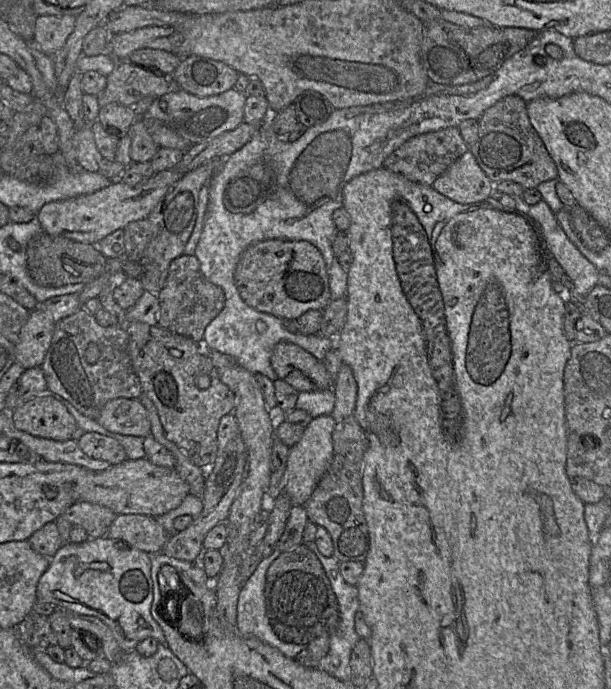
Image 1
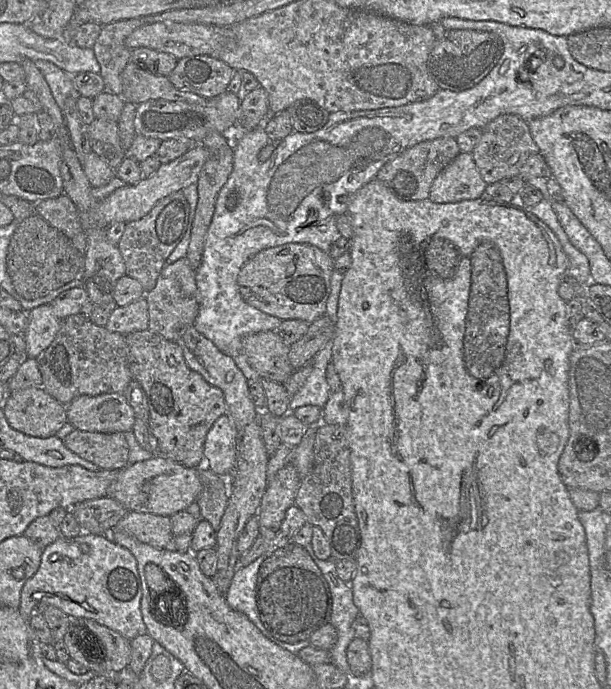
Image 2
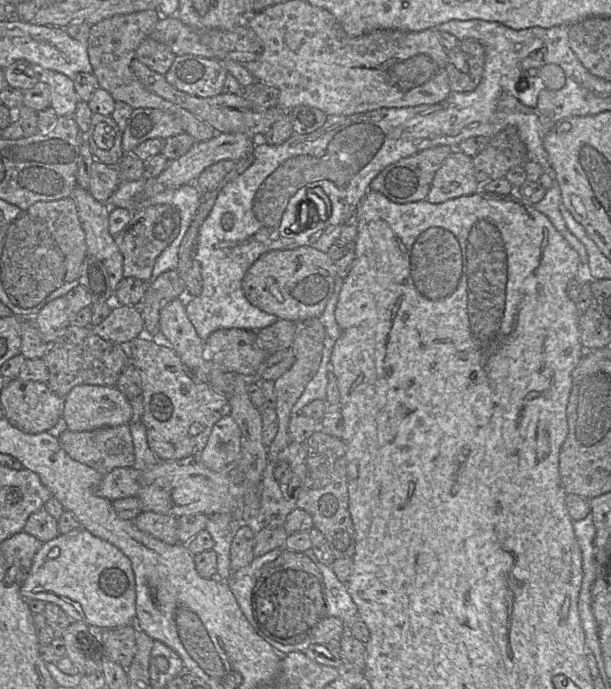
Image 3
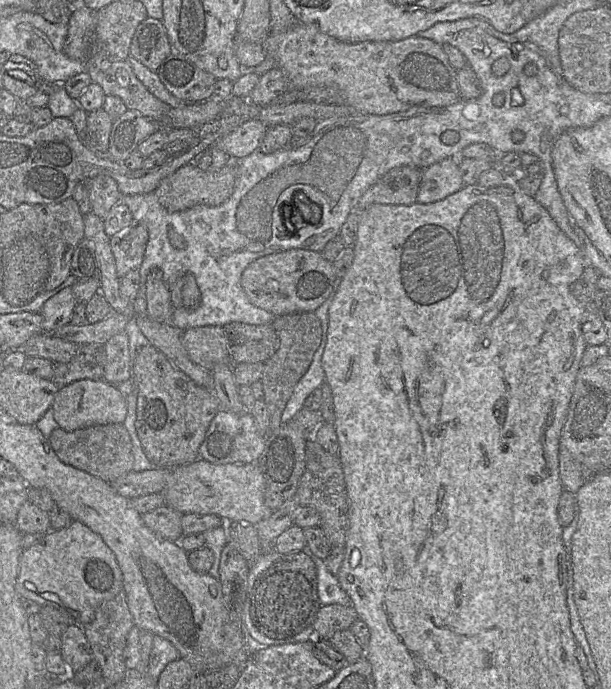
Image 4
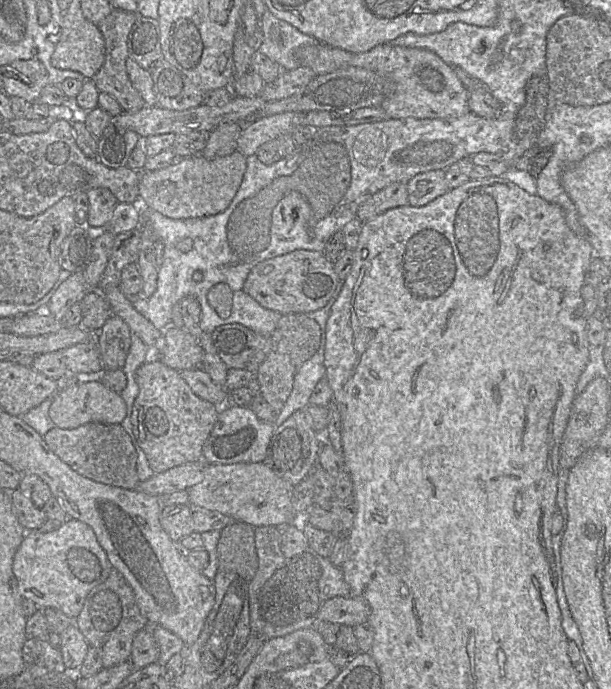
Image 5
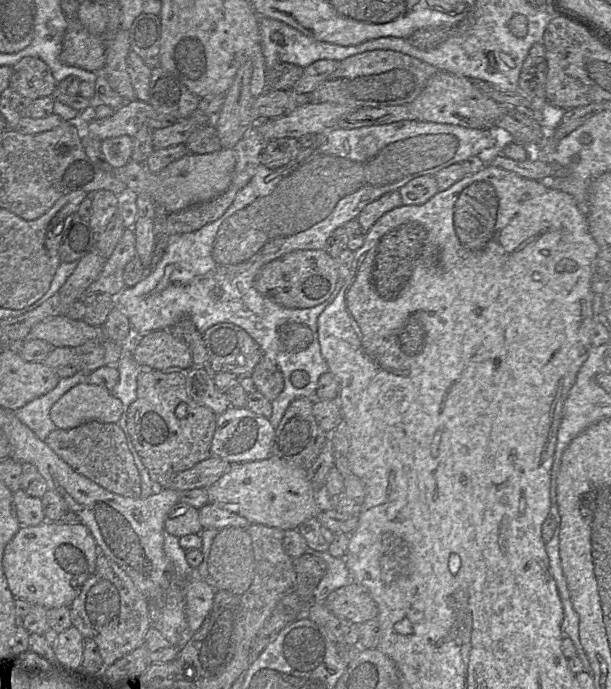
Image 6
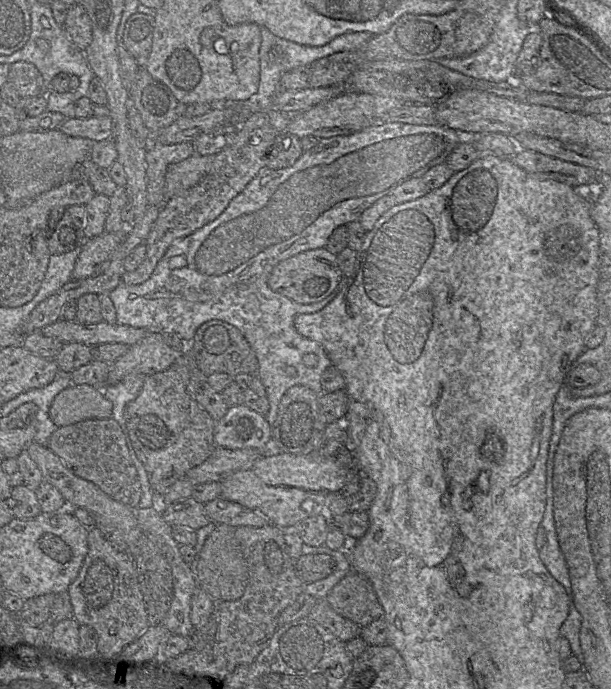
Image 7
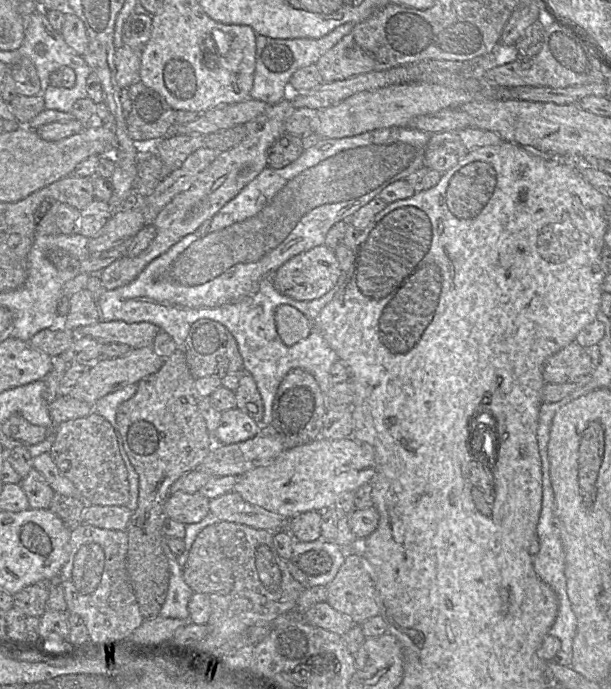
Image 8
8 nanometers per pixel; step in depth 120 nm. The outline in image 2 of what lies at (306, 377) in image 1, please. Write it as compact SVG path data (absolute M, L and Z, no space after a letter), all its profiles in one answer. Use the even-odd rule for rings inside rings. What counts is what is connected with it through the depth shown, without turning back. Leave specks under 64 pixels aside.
M262 331L242 339L243 354L261 379L284 383L295 369L288 358L290 345L275 331Z

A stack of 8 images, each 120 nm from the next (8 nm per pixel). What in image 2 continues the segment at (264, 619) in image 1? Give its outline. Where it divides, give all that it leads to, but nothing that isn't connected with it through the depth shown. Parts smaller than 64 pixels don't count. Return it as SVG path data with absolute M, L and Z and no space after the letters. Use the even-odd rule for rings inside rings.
M277 543L270 545L270 549L264 552L248 566L237 567L230 587L225 594L225 599L233 610L246 615L268 640L297 655L301 649L311 645L309 640L303 640L297 643L286 643L274 638L261 622L256 604L258 572L261 564L274 552L276 544Z

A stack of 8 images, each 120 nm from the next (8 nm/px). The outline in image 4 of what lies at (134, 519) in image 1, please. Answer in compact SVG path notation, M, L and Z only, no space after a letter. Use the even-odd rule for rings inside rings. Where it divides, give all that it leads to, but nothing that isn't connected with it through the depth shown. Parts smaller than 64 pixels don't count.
M163 505L142 515L144 524L158 536L172 542L179 542L183 537L181 519L183 514Z

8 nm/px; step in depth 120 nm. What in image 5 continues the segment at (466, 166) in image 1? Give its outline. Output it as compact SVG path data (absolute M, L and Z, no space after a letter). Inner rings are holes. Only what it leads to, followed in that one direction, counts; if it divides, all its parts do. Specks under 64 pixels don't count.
M445 170L417 174L407 182L408 205L425 206L449 190L445 180Z

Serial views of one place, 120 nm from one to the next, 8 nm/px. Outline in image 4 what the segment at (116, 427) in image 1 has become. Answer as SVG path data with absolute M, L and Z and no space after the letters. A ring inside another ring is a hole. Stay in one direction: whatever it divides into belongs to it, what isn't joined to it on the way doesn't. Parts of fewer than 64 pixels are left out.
M83 379L60 387L52 408L59 427L67 431L101 424L123 424L128 412L125 395L117 385L107 382L105 379Z

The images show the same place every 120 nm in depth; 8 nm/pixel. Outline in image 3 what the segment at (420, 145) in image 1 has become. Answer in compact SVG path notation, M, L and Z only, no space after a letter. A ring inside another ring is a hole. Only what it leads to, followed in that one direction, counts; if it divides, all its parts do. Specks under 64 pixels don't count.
M436 146L402 158L384 168L370 183L369 190L381 193L390 201L405 204L425 200L434 175L444 160L454 151L450 146Z

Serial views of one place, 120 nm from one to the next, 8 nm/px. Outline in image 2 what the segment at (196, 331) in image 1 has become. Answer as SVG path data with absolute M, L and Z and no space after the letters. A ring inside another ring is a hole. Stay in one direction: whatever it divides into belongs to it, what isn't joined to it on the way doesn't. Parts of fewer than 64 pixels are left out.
M186 258L165 264L155 287L144 295L148 304L149 330L159 333L167 340L177 341L185 328L194 325L199 310L195 279L196 271Z

